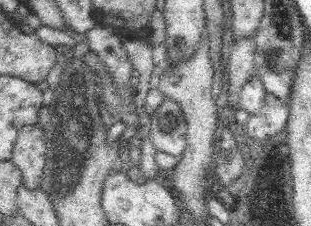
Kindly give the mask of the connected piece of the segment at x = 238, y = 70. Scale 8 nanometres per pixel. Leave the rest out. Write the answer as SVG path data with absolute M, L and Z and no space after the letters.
M245 38L233 44L229 58L227 58L227 76L229 76L229 86L227 86L227 100L231 110L241 108L241 88L255 76L253 74L253 54L255 54L255 38Z

